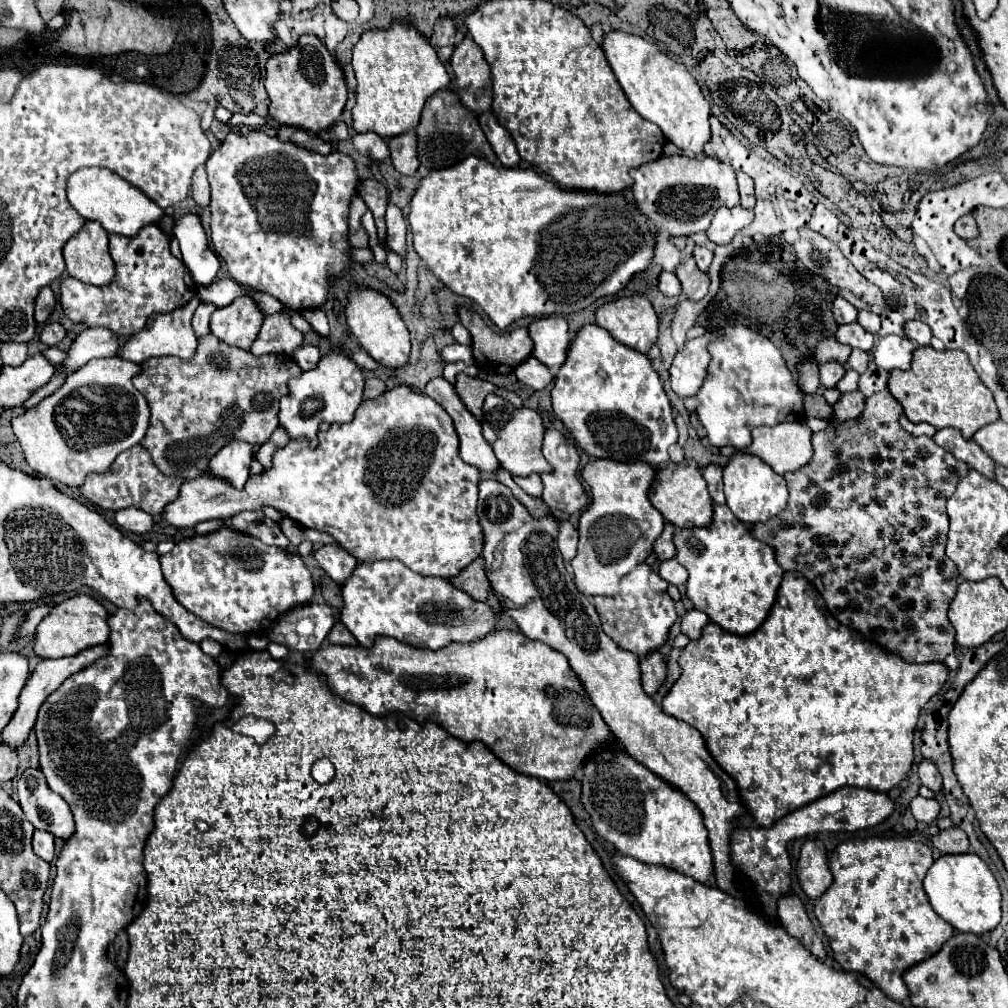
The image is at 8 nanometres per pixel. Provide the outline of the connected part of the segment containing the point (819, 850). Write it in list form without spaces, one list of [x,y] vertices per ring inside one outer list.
[[[807,841],[801,847],[801,857],[797,861],[797,877],[799,885],[803,887],[809,899],[819,899],[825,893],[825,889],[831,887],[833,875],[827,867],[823,843]]]

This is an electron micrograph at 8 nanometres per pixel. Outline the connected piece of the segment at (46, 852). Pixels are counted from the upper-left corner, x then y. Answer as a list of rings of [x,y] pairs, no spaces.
[[[35,831],[33,833],[33,851],[45,861],[53,861],[53,857],[55,857],[55,837],[49,831]]]

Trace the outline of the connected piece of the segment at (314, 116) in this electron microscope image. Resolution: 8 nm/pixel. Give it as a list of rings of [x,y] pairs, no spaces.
[[[303,35],[299,39],[299,47],[293,47],[287,53],[273,55],[267,61],[265,89],[269,95],[271,119],[275,119],[279,125],[291,125],[311,131],[313,135],[329,129],[335,121],[339,121],[347,101],[343,71],[329,55],[321,39],[317,39],[315,35]]]

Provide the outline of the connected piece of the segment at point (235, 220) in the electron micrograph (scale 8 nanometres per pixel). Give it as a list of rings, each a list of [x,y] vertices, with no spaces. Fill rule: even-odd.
[[[263,131],[249,135],[227,133],[221,145],[205,163],[211,183],[211,243],[219,259],[225,261],[229,275],[243,287],[269,293],[293,311],[319,309],[327,303],[327,283],[335,285],[349,269],[349,205],[359,195],[361,179],[353,157],[333,151],[319,155],[295,145],[269,137]]]

